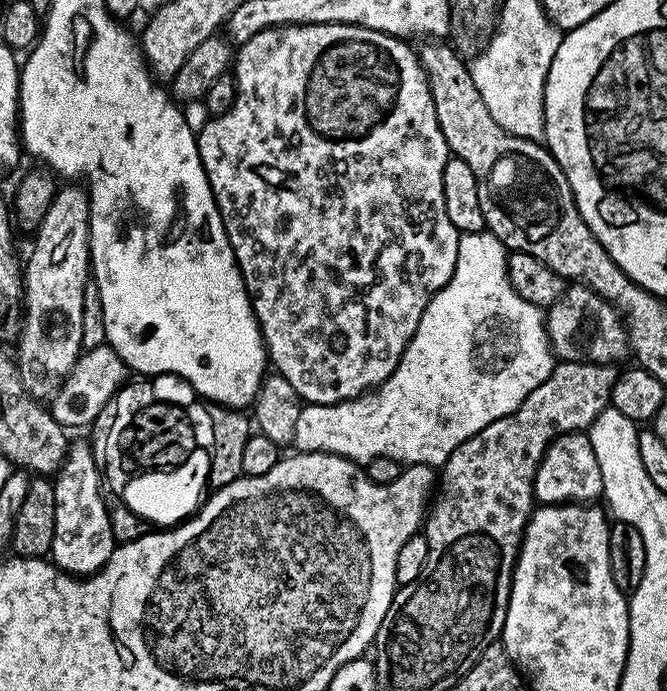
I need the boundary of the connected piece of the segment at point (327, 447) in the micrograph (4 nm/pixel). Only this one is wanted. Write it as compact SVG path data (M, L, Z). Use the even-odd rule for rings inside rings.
M490 231L463 233L458 242L458 262L454 266L454 274L450 278L450 282L446 282L446 286L442 290L438 290L426 306L426 310L418 322L418 330L414 330L406 350L400 356L394 374L390 374L390 378L386 378L386 382L382 382L380 387L373 388L365 392L363 396L356 396L352 400L343 400L337 404L304 404L298 414L298 426L294 426L292 444L295 451L329 452L335 456L352 460L361 466L367 466L374 458L394 458L401 466L429 464L433 470L436 470L448 461L450 454L459 444L466 442L466 438L478 434L478 430L490 426L490 422L518 410L518 406L522 406L522 398L526 398L526 394L530 390L534 390L534 386L542 386L542 382L546 382L546 378L550 378L554 367L554 357L552 343L548 341L545 313L538 306L526 302L526 298L519 296L514 290L514 286L510 286L508 253L509 249L505 248L502 241Z

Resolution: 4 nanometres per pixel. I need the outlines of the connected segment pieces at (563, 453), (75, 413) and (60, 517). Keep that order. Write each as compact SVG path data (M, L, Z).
M567 432L557 438L544 452L532 483L533 497L541 505L596 502L601 499L603 490L602 470L598 458L594 458L594 446L584 432Z
M106 342L89 348L74 362L70 374L60 384L56 395L51 397L50 411L55 420L66 430L84 428L100 416L104 407L113 403L118 389L125 383L126 366L122 358Z
M73 443L66 454L64 465L54 476L56 509L50 560L57 568L77 578L100 571L114 547L112 520L108 517L108 508L100 493L100 480L102 484L102 468L97 457L96 460L92 457L91 446Z

